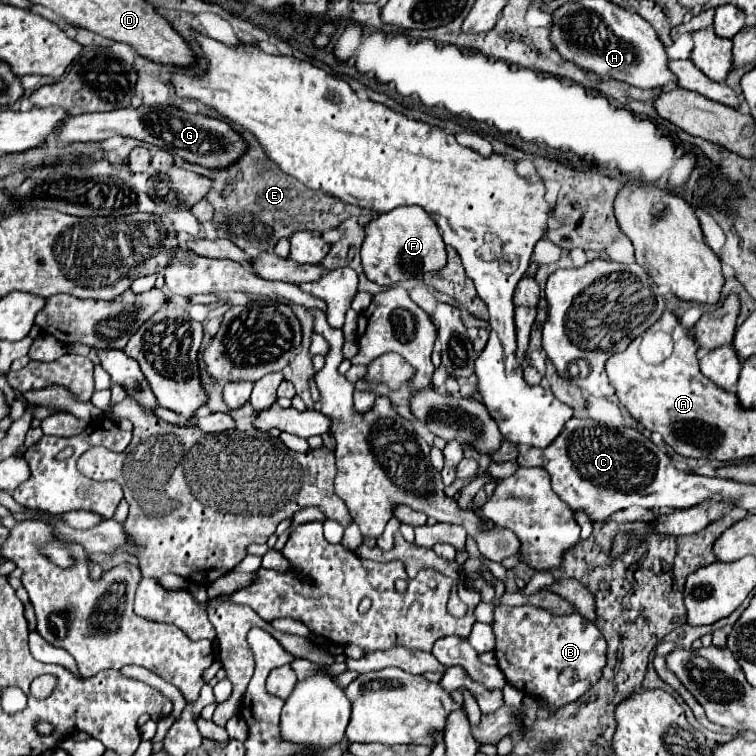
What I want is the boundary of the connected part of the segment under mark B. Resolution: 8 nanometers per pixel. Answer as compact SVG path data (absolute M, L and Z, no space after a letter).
M497 605L493 631L497 637L495 657L506 681L527 695L543 697L553 707L563 707L567 703L577 701L585 691L589 691L601 679L601 671L607 663L607 643L601 631L595 627L595 623L587 621L579 613L553 615L533 605L523 605L523 607Z

